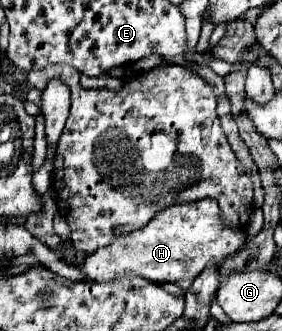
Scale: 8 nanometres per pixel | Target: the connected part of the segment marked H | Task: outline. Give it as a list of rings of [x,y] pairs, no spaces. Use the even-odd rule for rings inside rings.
[[[203,198],[197,202],[173,204],[159,210],[143,228],[119,234],[111,240],[109,246],[97,248],[91,254],[83,256],[79,270],[93,282],[109,282],[119,276],[141,276],[151,282],[177,282],[183,288],[189,288],[195,274],[199,274],[211,260],[217,264],[229,254],[237,252],[245,244],[245,232],[233,230],[219,220],[217,202]]]

